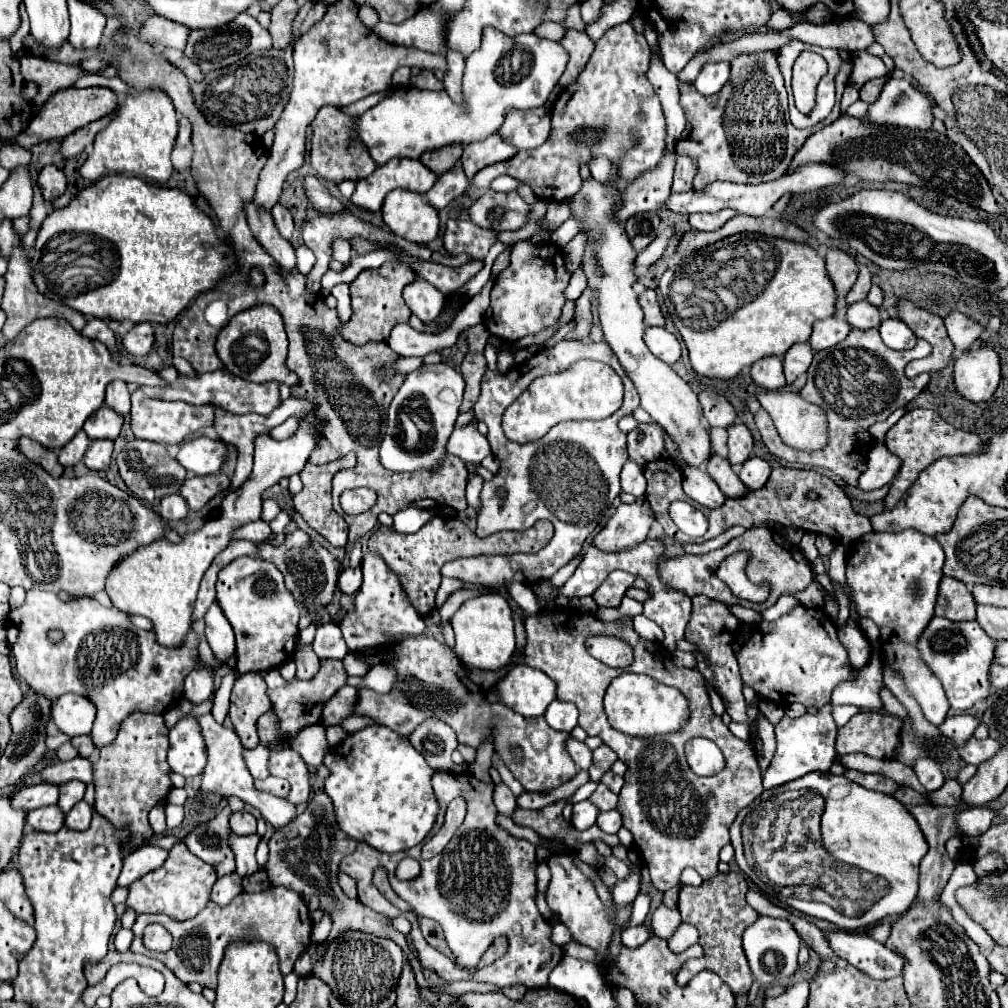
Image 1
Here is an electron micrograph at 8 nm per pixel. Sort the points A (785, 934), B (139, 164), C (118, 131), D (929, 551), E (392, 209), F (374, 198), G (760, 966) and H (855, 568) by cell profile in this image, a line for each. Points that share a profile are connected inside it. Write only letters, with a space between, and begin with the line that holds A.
A G
B C
D H
E
F

